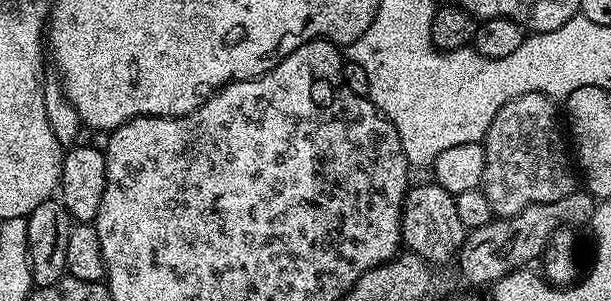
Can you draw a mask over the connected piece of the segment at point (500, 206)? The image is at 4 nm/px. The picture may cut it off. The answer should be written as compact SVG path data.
M527 93L507 101L507 105L497 111L495 121L491 121L483 146L485 168L480 190L484 191L494 216L517 215L536 203L559 201L559 197L567 197L567 193L578 186L558 104L545 95Z

